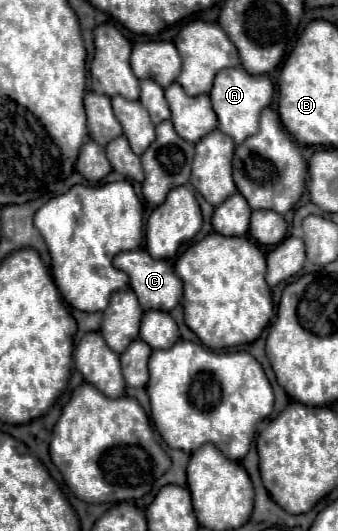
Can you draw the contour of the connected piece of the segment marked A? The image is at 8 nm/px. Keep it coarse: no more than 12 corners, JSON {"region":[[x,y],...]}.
{"region":[[243,68],[215,76],[217,128],[241,144],[271,104],[269,76]]}

